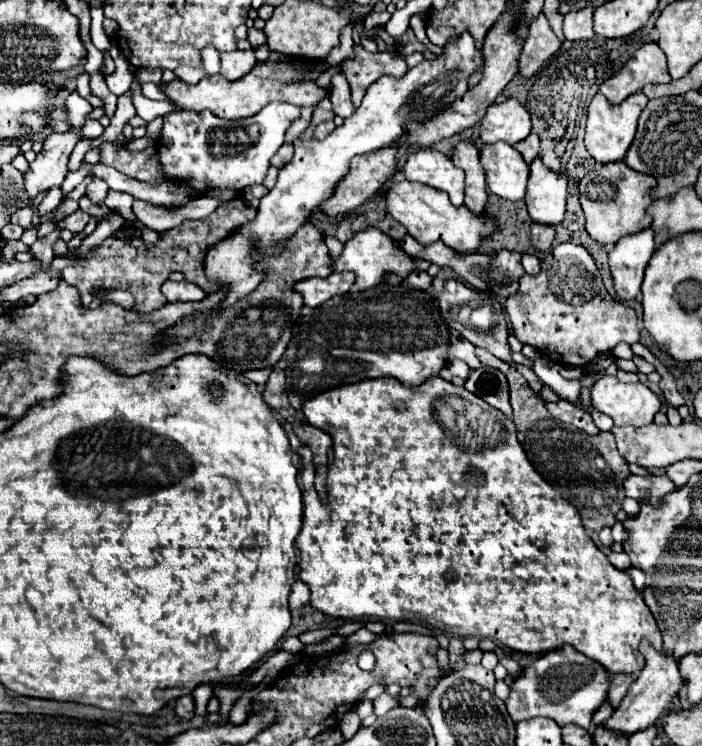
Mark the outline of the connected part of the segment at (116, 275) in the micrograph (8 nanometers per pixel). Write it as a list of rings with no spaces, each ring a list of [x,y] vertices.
[[[236,198],[236,200],[230,200],[228,204],[220,204],[210,216],[202,220],[188,220],[188,224],[182,224],[180,228],[162,232],[160,242],[150,244],[150,246],[142,240],[142,230],[134,232],[134,240],[130,244],[108,238],[104,240],[100,248],[96,248],[96,252],[92,252],[92,256],[88,256],[84,264],[76,264],[64,270],[62,278],[68,284],[76,286],[80,294],[88,294],[92,288],[100,288],[100,286],[112,288],[112,290],[126,290],[134,296],[132,310],[138,314],[150,314],[156,308],[164,306],[164,298],[158,296],[160,284],[174,270],[184,272],[188,282],[194,282],[196,286],[204,288],[208,280],[204,280],[202,266],[204,266],[204,256],[206,256],[208,246],[224,240],[224,236],[228,236],[232,228],[238,228],[240,224],[252,220],[254,214],[256,210],[252,206],[248,206],[242,198]]]

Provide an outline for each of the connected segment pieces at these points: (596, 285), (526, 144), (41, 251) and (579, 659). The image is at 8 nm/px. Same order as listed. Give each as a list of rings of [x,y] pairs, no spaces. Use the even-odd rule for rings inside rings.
[[[564,242],[542,260],[538,276],[524,274],[516,294],[508,296],[506,312],[512,332],[522,344],[538,348],[544,356],[568,364],[586,366],[600,352],[610,352],[616,344],[634,344],[640,338],[636,312],[606,292],[598,268],[584,246]],[[632,338],[632,340],[628,340]]]
[[[532,132],[532,134],[528,134],[526,140],[522,140],[520,144],[516,144],[514,148],[516,148],[516,150],[522,154],[522,158],[530,164],[530,162],[538,156],[538,152],[540,152],[540,138]]]
[[[56,228],[54,232],[50,232],[48,236],[44,238],[38,238],[32,246],[30,246],[30,252],[44,264],[44,268],[50,264],[52,256],[54,256],[54,244],[60,240],[60,228]]]
[[[562,646],[558,650],[546,652],[530,666],[524,668],[522,676],[510,686],[510,698],[506,700],[506,710],[514,722],[546,716],[552,718],[558,726],[576,724],[580,728],[590,728],[592,714],[608,698],[610,674],[600,662],[576,652],[572,646]]]

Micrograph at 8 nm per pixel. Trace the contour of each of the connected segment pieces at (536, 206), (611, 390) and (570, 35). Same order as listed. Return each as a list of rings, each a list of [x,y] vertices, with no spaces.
[[[540,158],[530,164],[524,202],[532,222],[544,226],[558,226],[562,222],[568,194],[566,184],[566,176],[548,170]]]
[[[602,376],[590,390],[594,410],[610,416],[616,426],[648,426],[660,410],[660,398],[644,384],[624,384],[616,376]]]
[[[586,6],[586,8],[580,8],[580,10],[570,10],[564,16],[566,40],[588,40],[588,38],[592,38],[594,36],[592,14],[594,14],[592,6]]]

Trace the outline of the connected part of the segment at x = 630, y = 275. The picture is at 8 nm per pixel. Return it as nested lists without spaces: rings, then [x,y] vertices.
[[[648,228],[636,236],[626,236],[608,254],[608,264],[614,280],[614,290],[620,300],[634,300],[640,294],[640,284],[648,260],[652,258],[654,232]]]

